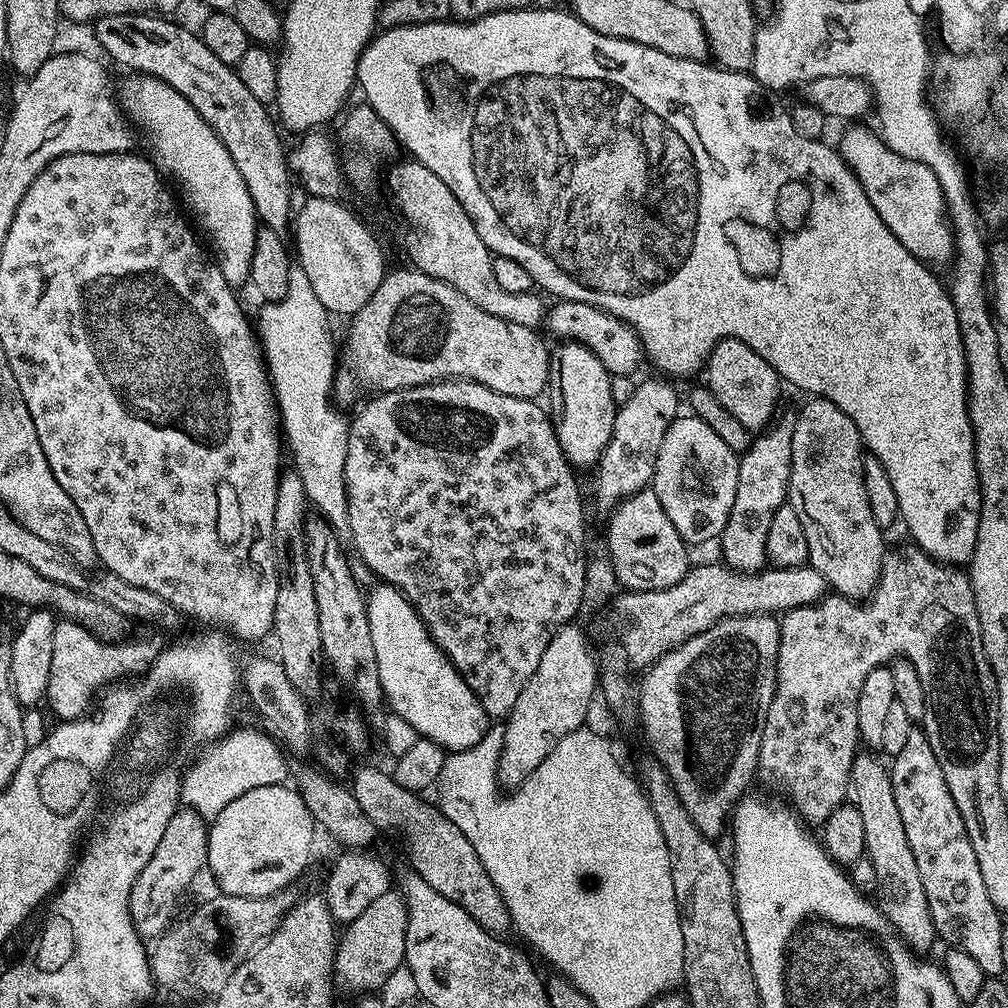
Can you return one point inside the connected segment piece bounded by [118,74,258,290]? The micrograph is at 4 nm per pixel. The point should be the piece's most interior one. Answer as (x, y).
(184, 146)

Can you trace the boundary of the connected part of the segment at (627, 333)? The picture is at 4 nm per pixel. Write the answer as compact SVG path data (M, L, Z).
M557 299L556 304L547 309L546 328L549 328L559 339L564 342L584 344L606 366L612 376L632 376L640 360L645 359L644 345L640 342L640 333L624 320L611 316L598 306L578 302L577 300Z

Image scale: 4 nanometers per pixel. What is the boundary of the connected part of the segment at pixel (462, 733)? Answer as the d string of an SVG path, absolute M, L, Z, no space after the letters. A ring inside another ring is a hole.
M376 582L372 593L367 593L366 603L370 638L374 638L374 658L378 658L378 678L382 682L387 707L392 707L391 711L395 715L410 722L417 737L441 744L449 753L461 752L474 746L474 742L482 742L490 727L488 711L482 706L482 702L478 702L470 686L466 686L458 670L448 661L448 655L432 641L432 635L416 613L415 606L394 585L385 582Z

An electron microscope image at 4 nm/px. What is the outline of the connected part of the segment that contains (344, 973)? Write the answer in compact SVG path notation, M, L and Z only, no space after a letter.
M390 890L382 894L382 898L374 898L358 918L346 925L339 937L334 961L335 987L355 994L379 993L392 972L405 967L407 921L408 907L399 891Z

